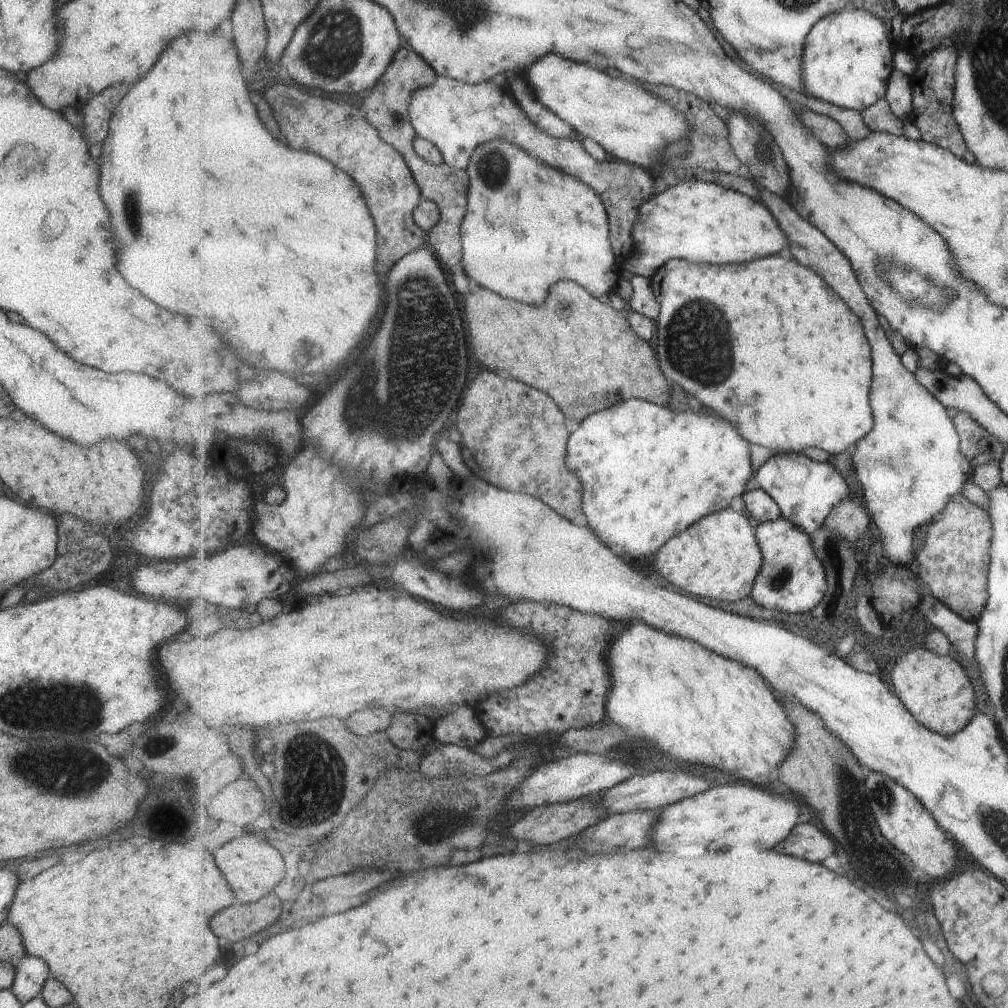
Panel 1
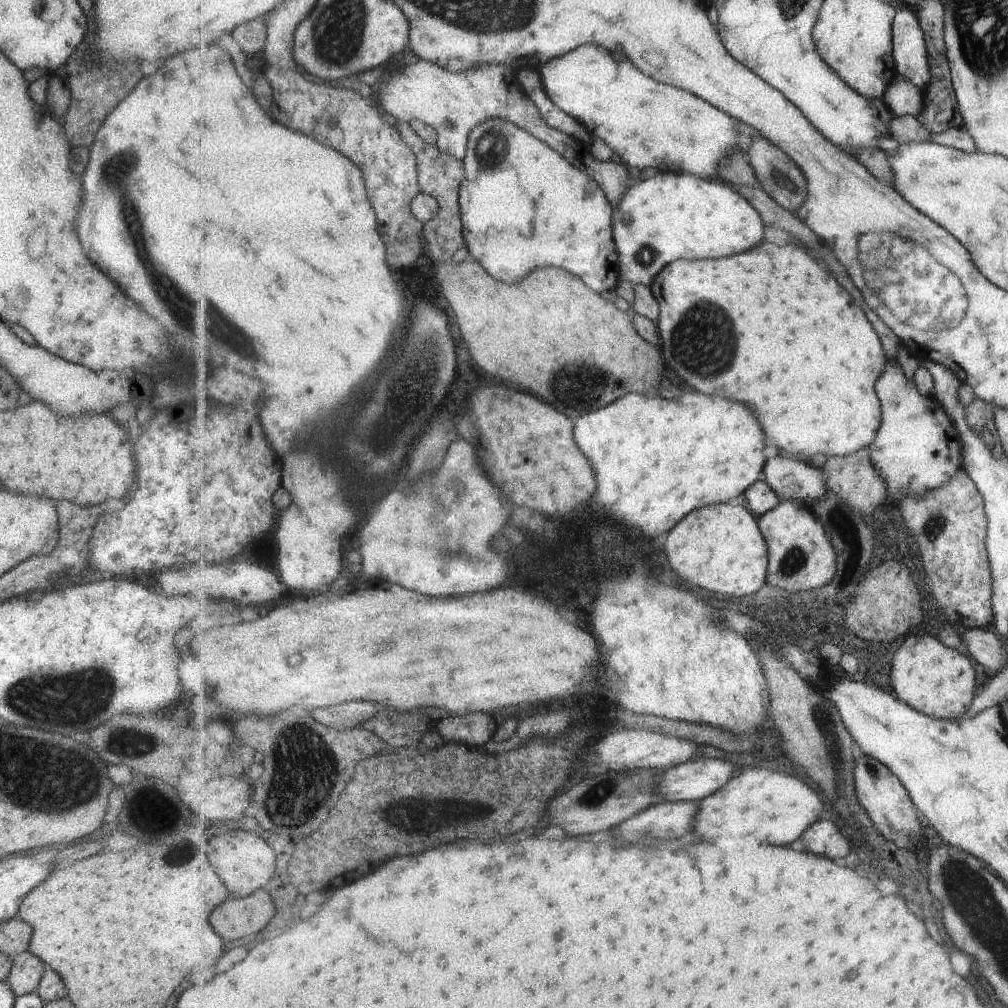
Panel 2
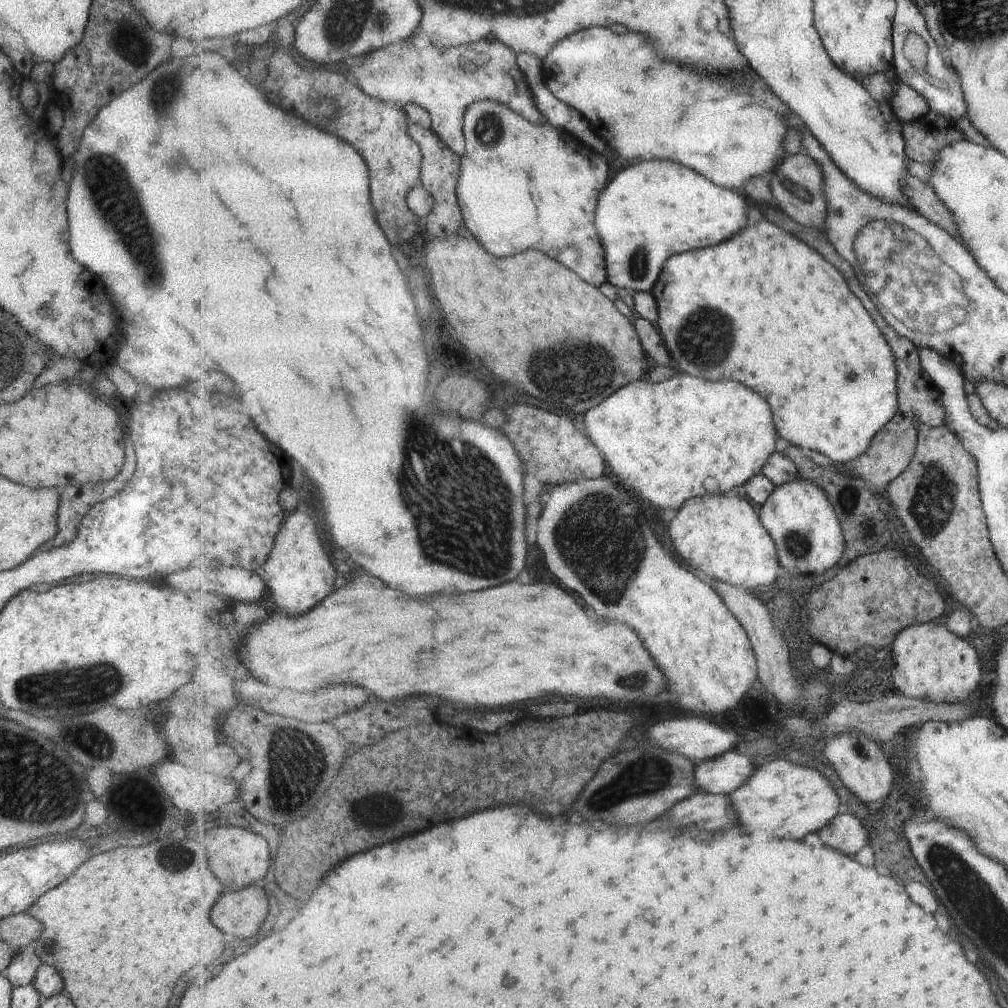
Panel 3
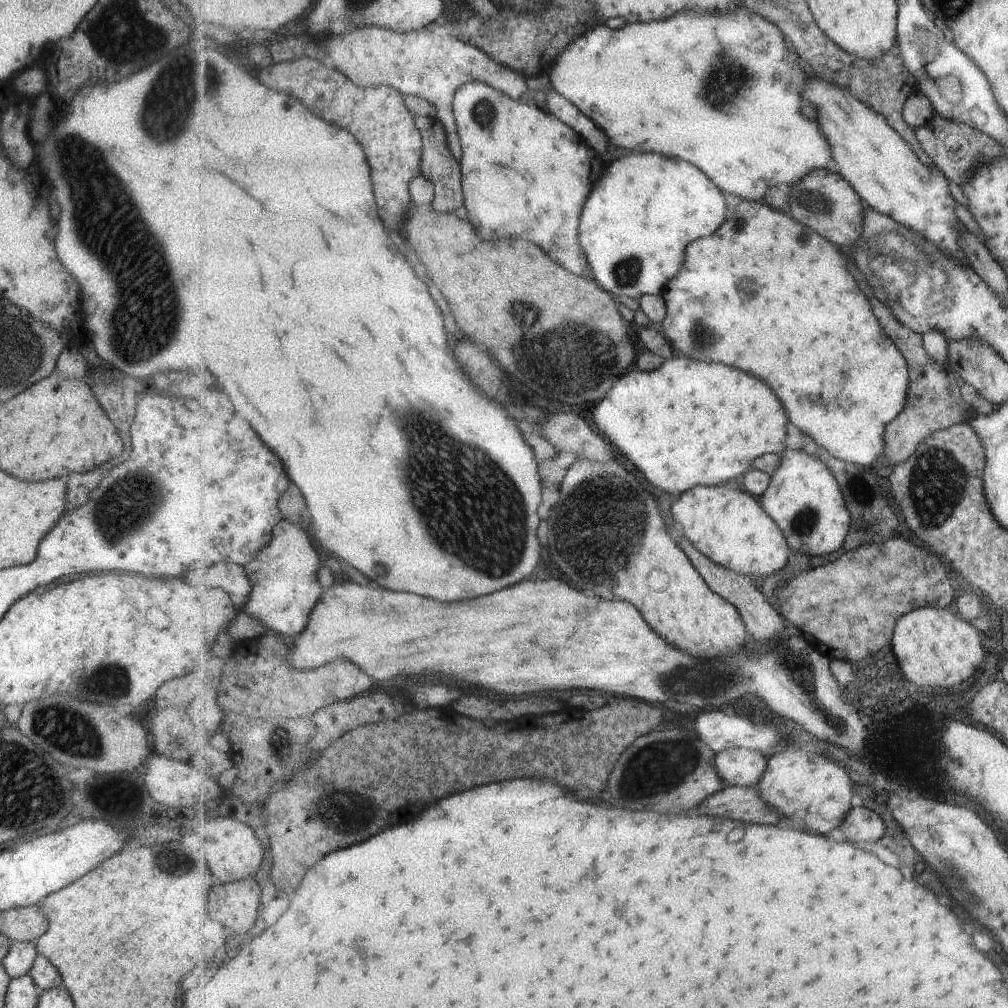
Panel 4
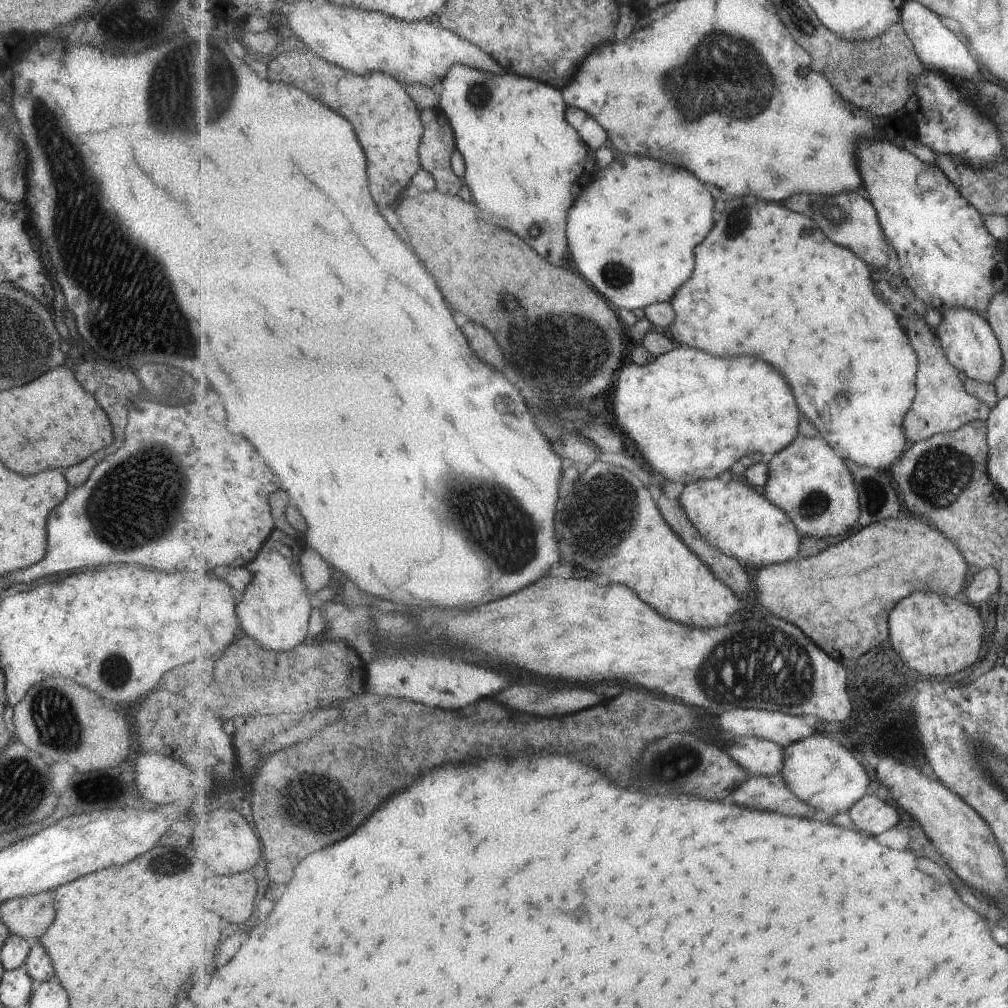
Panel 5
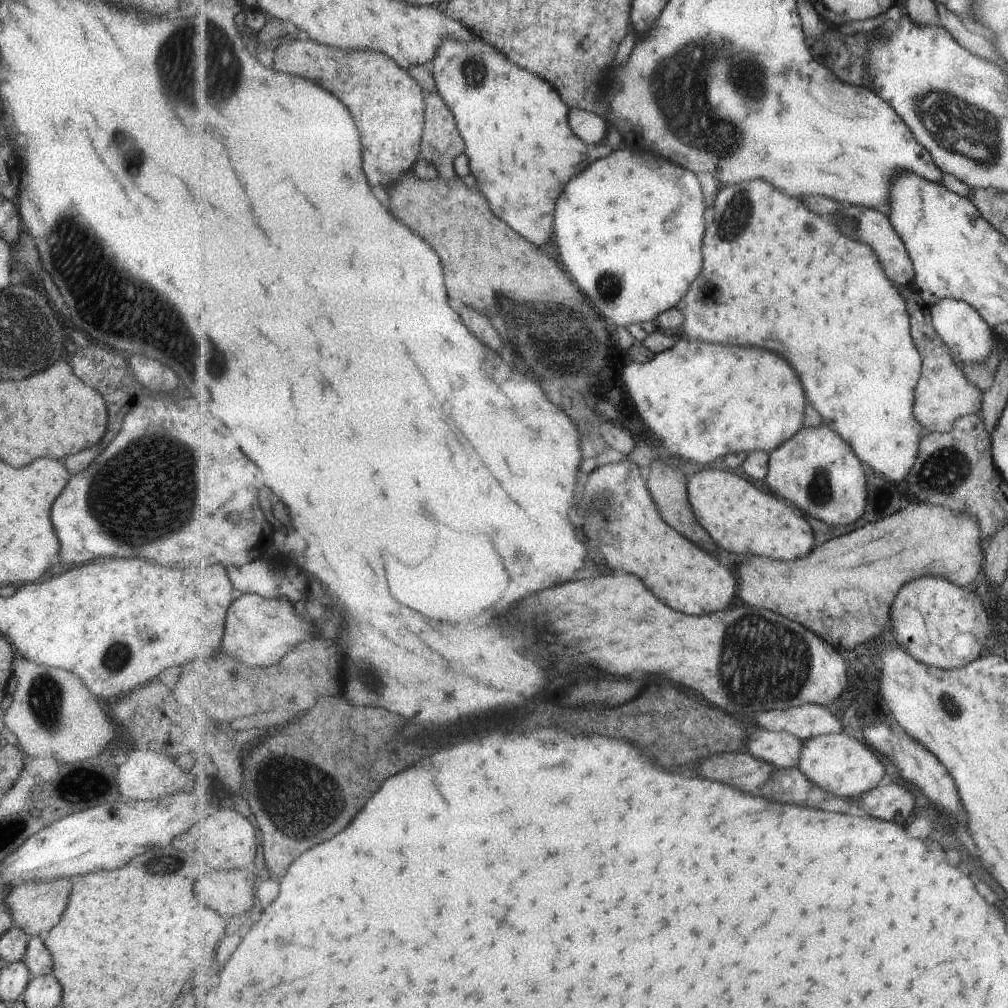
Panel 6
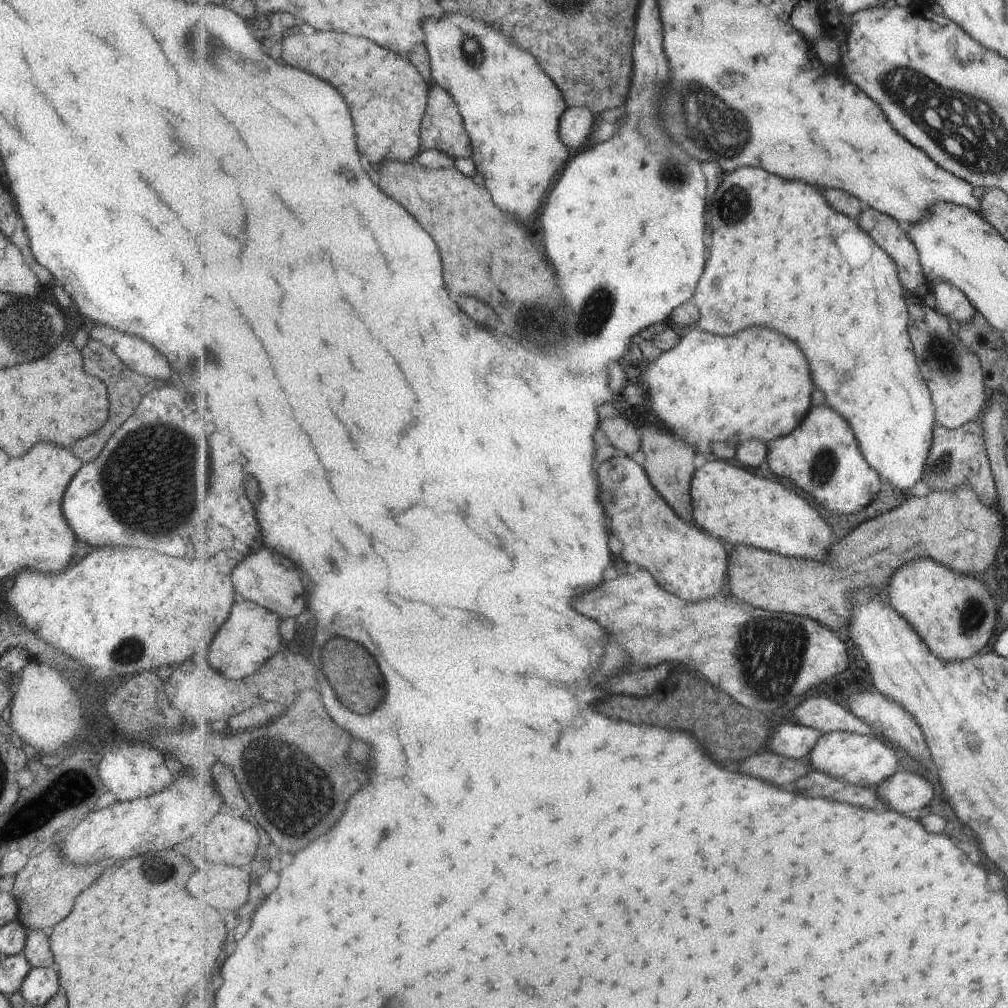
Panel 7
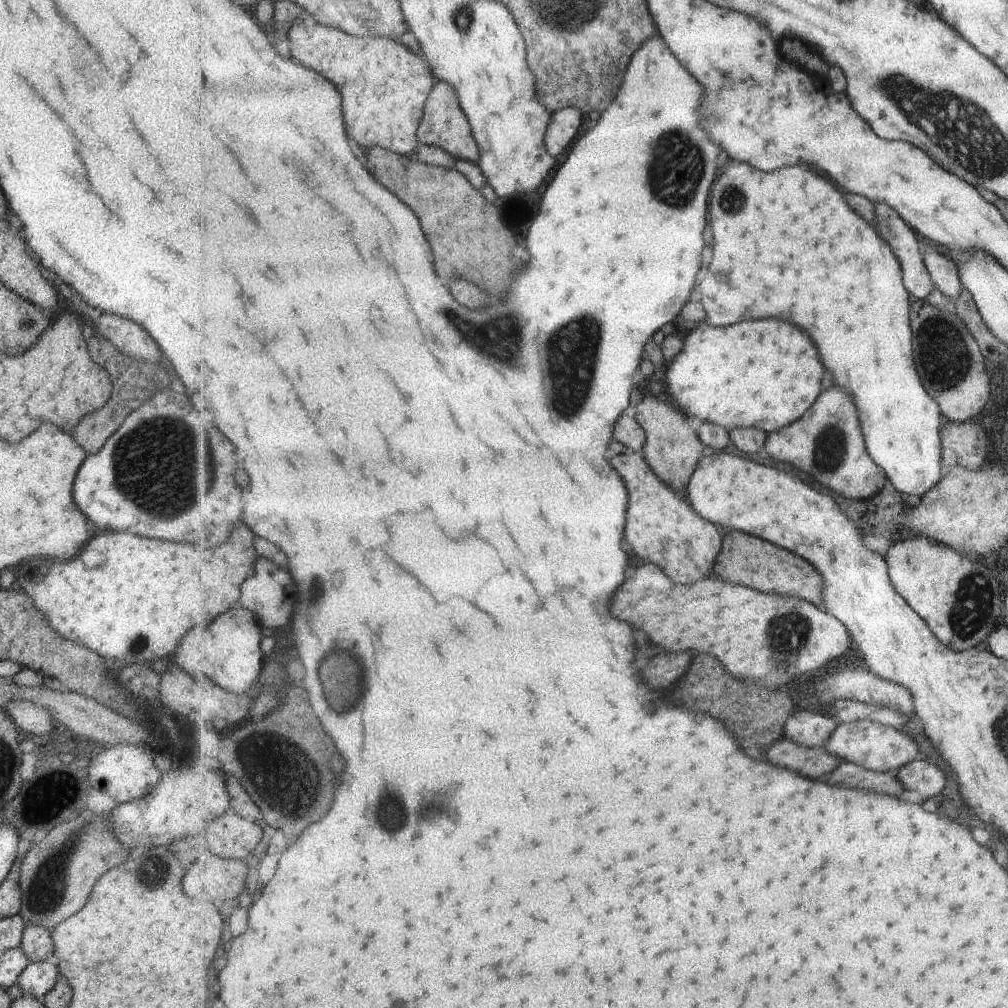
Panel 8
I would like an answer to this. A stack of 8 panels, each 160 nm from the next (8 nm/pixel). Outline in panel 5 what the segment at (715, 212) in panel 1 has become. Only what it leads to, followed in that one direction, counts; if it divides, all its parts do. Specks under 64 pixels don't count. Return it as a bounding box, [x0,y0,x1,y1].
[567,156,715,310]

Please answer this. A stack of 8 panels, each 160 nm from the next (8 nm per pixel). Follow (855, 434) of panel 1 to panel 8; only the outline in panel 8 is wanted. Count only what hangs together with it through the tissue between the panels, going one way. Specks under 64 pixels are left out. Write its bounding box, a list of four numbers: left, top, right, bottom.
[699,162,945,498]

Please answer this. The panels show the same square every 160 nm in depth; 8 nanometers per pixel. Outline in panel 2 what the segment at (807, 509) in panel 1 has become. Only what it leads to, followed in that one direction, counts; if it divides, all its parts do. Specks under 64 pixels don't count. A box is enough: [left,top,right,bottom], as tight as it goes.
[763,456,827,510]

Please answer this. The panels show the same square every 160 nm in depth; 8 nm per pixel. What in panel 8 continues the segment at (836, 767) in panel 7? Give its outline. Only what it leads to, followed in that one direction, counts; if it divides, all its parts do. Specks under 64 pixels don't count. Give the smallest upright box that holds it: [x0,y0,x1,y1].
[824,720,920,773]

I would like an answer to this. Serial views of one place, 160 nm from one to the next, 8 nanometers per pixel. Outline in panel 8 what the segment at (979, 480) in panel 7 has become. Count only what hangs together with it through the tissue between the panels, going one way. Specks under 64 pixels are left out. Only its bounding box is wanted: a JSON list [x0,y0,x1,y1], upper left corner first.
[942,421,987,470]

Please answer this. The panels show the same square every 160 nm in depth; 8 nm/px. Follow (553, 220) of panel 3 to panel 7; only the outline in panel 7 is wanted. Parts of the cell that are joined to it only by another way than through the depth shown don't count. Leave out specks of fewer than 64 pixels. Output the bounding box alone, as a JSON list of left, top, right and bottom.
[423,11,571,222]

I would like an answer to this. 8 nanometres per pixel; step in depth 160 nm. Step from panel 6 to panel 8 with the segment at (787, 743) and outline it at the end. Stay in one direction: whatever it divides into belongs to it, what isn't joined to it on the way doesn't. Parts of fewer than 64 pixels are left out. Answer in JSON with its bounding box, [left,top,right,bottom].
[784,710,838,747]

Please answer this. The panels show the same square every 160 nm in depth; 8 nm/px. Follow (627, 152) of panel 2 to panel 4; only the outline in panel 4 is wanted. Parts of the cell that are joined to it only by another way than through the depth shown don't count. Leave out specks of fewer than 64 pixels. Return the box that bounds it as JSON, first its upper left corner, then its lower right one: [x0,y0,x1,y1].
[550,6,834,201]

